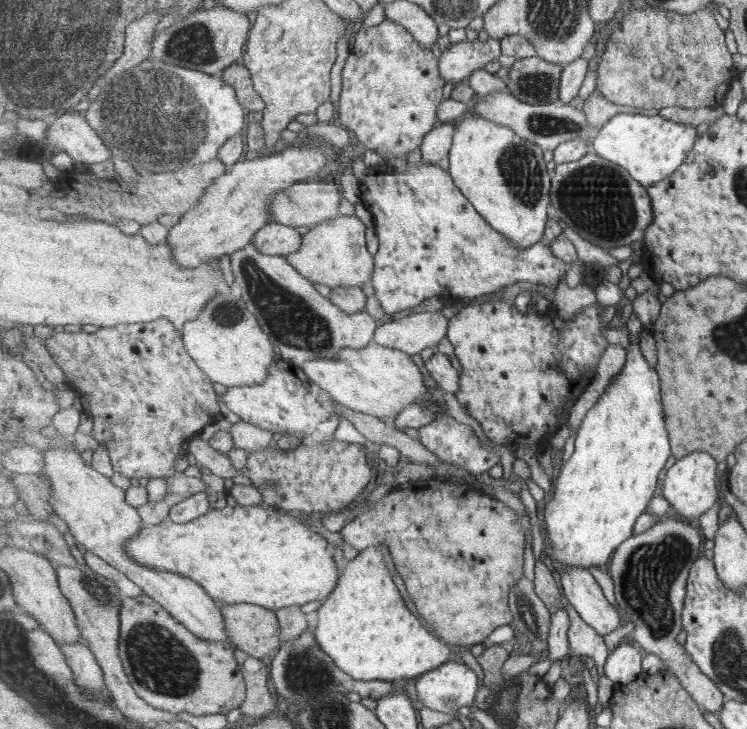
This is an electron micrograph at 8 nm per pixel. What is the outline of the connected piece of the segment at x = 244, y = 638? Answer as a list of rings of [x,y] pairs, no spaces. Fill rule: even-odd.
[[[217,602],[223,608],[223,614],[225,614],[225,626],[229,630],[230,642],[236,649],[241,649],[248,653],[251,658],[260,659],[263,656],[269,656],[274,650],[279,651],[282,646],[281,643],[281,620],[277,618],[277,611],[268,609],[262,606],[252,605],[249,603],[223,605]]]

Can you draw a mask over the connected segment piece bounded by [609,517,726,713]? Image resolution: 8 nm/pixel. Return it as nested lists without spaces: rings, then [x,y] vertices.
[[[660,518],[658,524],[643,534],[633,535],[629,540],[623,542],[616,552],[612,554],[609,571],[615,586],[616,600],[625,612],[629,614],[630,620],[635,624],[631,633],[640,648],[647,654],[658,656],[664,666],[669,667],[680,678],[681,684],[692,694],[692,697],[700,704],[705,712],[720,712],[726,700],[723,691],[713,682],[709,675],[705,674],[700,666],[697,666],[691,656],[688,656],[687,648],[677,642],[677,636],[684,628],[683,612],[685,610],[685,599],[688,596],[689,575],[697,559],[703,555],[703,543],[705,537],[701,530],[695,525],[683,524],[672,518]]]

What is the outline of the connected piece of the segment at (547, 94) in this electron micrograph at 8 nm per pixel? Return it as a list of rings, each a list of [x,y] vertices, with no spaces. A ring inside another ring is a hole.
[[[539,55],[512,60],[507,84],[513,96],[534,105],[559,103],[559,82],[563,66]]]

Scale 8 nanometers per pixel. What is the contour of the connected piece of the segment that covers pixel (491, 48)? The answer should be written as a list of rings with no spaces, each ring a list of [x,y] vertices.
[[[492,37],[485,42],[465,40],[452,44],[440,57],[441,76],[445,82],[454,83],[467,82],[473,71],[484,70],[485,65],[504,59],[501,40]]]

